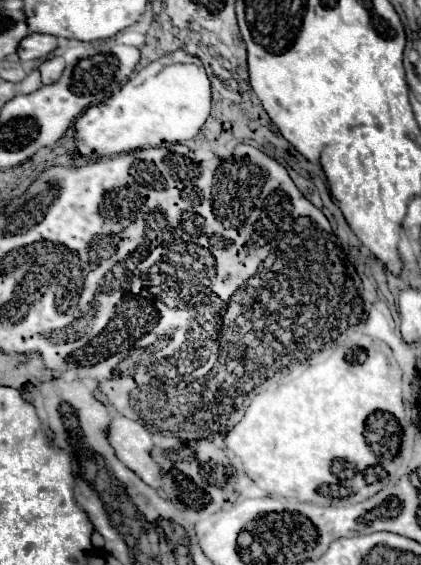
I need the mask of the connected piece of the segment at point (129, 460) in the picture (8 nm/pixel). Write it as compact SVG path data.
M115 416L107 426L107 440L113 446L117 458L143 482L153 488L161 486L163 472L151 458L153 440L143 424L123 416Z

